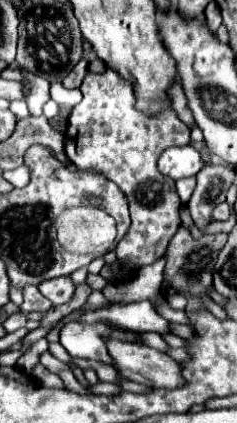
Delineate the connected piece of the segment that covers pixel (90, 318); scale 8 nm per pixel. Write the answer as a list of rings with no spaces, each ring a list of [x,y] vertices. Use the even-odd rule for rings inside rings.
[[[141,300],[133,304],[113,304],[103,310],[85,312],[81,322],[95,322],[95,320],[109,320],[121,328],[129,330],[143,330],[143,332],[159,332],[159,334],[171,334],[171,322],[165,320],[155,312],[151,302]]]

